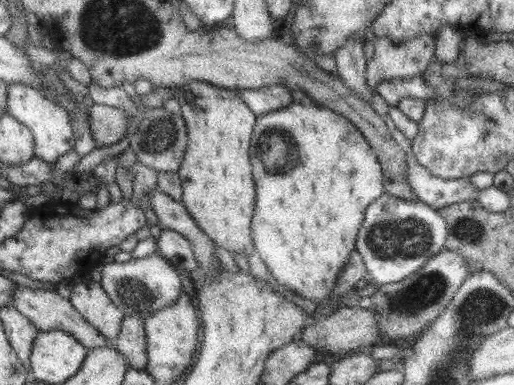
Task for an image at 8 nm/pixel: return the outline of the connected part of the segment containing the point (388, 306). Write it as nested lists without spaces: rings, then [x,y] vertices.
[[[443,249],[439,254],[432,256],[421,270],[407,276],[405,280],[379,285],[371,296],[374,303],[371,311],[378,318],[380,335],[388,336],[394,341],[419,336],[445,310],[470,273],[465,257],[458,252]]]

